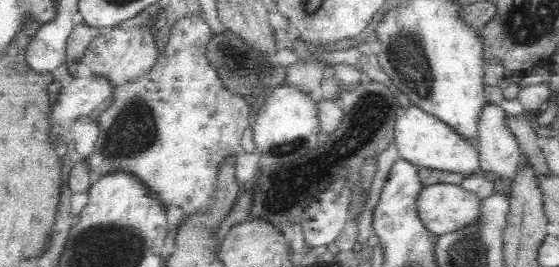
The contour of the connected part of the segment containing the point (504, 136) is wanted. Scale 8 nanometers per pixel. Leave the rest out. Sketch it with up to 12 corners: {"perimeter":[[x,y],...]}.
{"perimeter":[[499,105],[478,121],[479,169],[516,177],[521,153]]}

